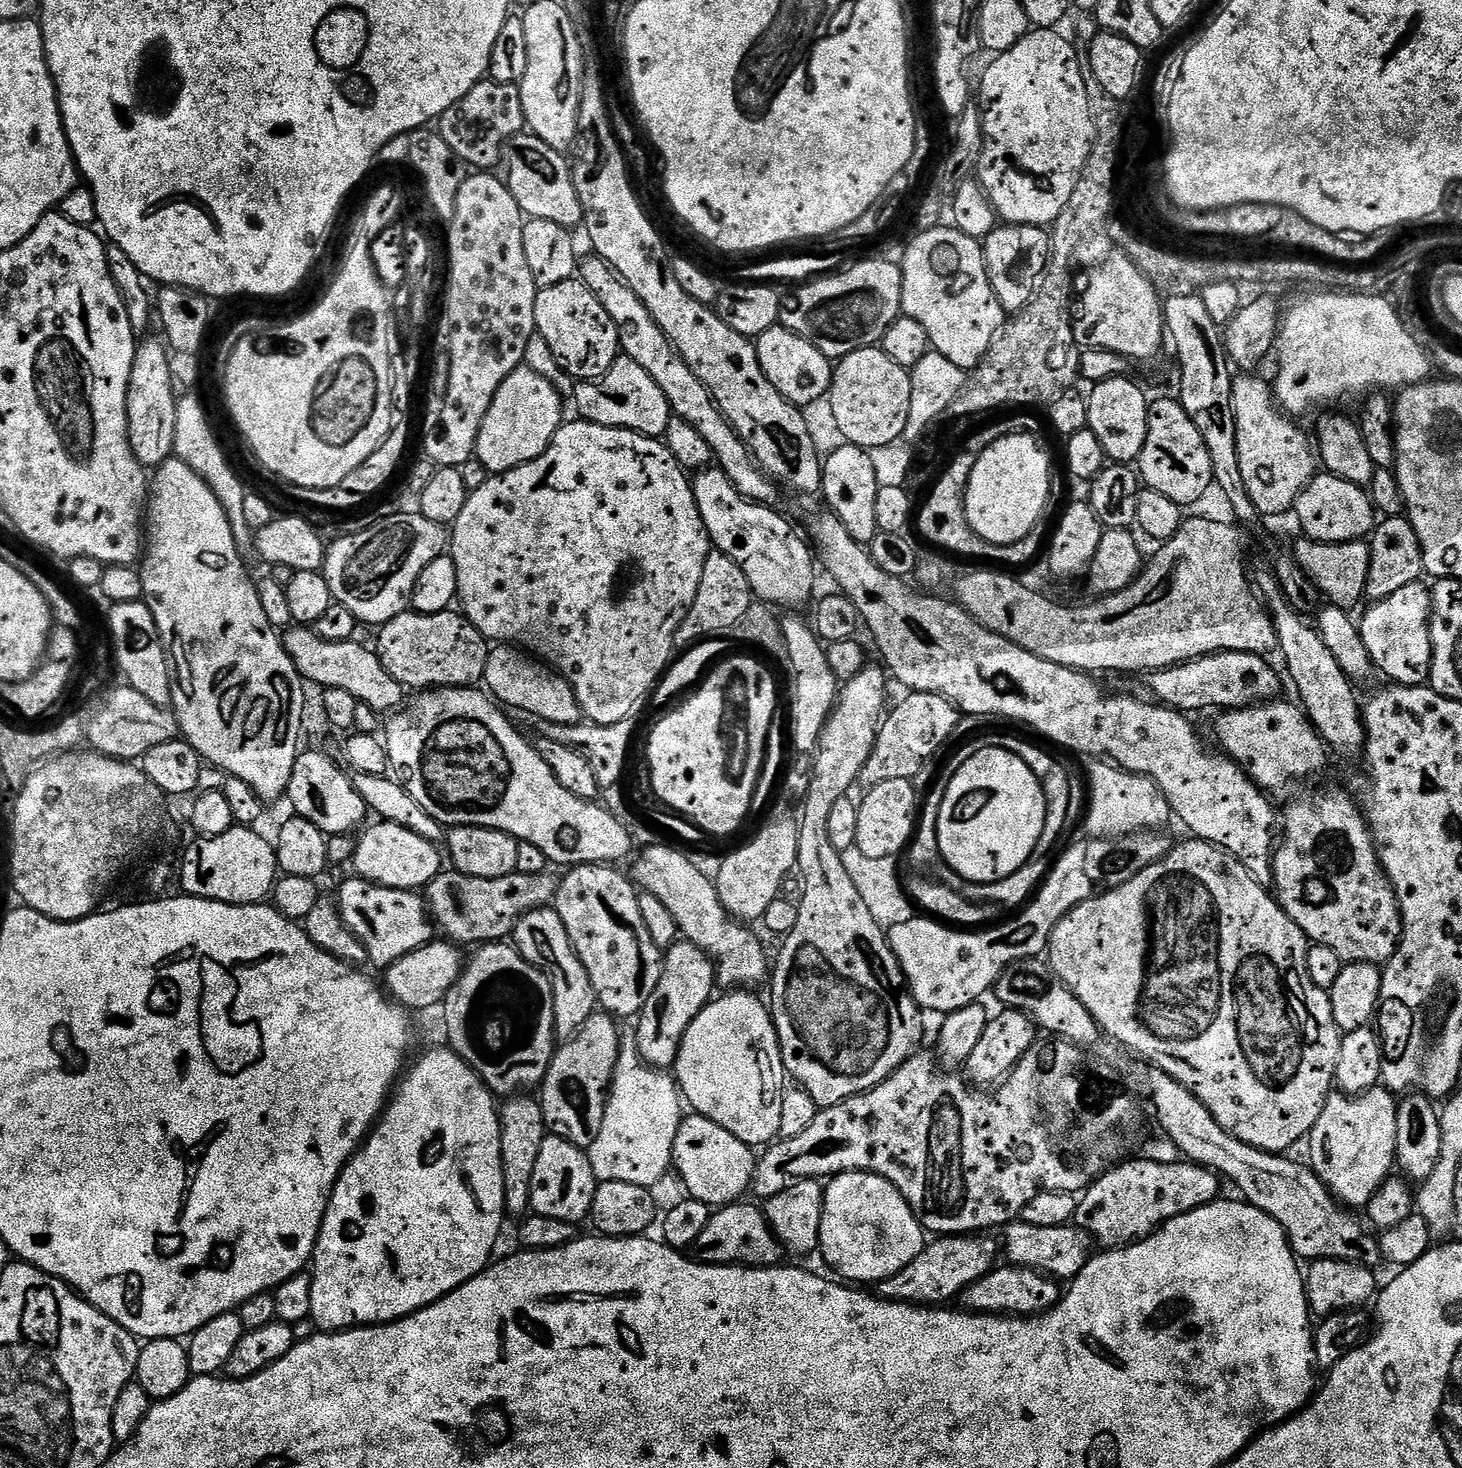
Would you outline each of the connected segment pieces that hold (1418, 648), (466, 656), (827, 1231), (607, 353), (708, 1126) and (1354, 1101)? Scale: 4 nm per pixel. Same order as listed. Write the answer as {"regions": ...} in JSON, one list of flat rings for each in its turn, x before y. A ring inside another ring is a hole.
{"regions":[[[1417,582,1410,586,1402,586,1402,590,1394,590,1394,594,1390,594,1384,600,1375,601,1364,612,1364,617,1359,617,1358,627,1362,634,1362,642,1366,642,1366,650,1370,650,1370,658,1377,673,1385,672,1389,676,1391,683,1396,686,1420,686,1429,679,1432,670,1432,635,1430,634,1430,626,1432,625,1432,594,1429,585,1424,585,1424,582]],[[409,610,379,625,378,632,380,637,374,643,376,656,405,689,467,688,483,681,489,641,459,611,422,614]],[[842,1172,827,1181,818,1252,824,1255,825,1262,837,1272,837,1277,860,1286,875,1286,898,1274,898,1270,910,1266,910,1262,918,1258,925,1243,926,1233,919,1218,910,1210,906,1198,902,1198,900,1191,886,1178,875,1176,872,1172]],[[579,278,558,282,558,286,539,289,534,302,534,322,538,335,546,338,546,343,550,345,550,351,554,353,558,366,562,366,562,370,566,370,566,374,570,374,573,381,601,380,616,365,617,356,621,355,620,335,618,326,614,326,614,318,606,314,602,302,594,298,590,286,586,286]],[[688,1114,680,1123,680,1132,674,1140,672,1163,675,1171,686,1182,691,1199,709,1206,737,1203,740,1196,752,1187,757,1153,743,1144,730,1130,722,1130,718,1122,699,1114]],[[1383,1086,1359,1094,1336,1090,1308,1132,1307,1163,1332,1195,1349,1209,1367,1209,1370,1198,1393,1175,1398,1142,1397,1103,1397,1097]]]}

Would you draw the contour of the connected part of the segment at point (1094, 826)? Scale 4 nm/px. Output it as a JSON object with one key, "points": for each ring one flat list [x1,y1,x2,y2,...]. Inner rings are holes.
{"points":[[1107,766,1088,780,1092,801,1086,804,1088,828,1093,837,1129,836,1135,832,1160,830,1167,820,1173,819,1172,807,1166,802,1162,790,1148,776,1135,776,1123,768]]}

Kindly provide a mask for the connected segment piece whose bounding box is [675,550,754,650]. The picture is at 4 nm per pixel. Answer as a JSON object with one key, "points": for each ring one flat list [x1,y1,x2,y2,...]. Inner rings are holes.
{"points":[[709,551,702,566,702,582,698,582,698,594,694,594,694,602,676,631,675,647,687,650,697,642,723,637,723,632,731,633,736,624,742,622,742,614,750,610,753,602,754,593,750,582,746,582,746,574,742,574,742,566,738,566,738,562,726,554]]}

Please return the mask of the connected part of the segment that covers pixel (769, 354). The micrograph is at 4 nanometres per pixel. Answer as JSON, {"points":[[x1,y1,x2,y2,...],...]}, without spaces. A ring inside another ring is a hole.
{"points":[[779,326,755,337,754,343,762,374,770,378,770,386,774,386,782,398,791,404,803,406,814,402,814,398,827,396,828,388,832,385,834,364,826,354,822,354,822,350,818,350,818,346]]}

